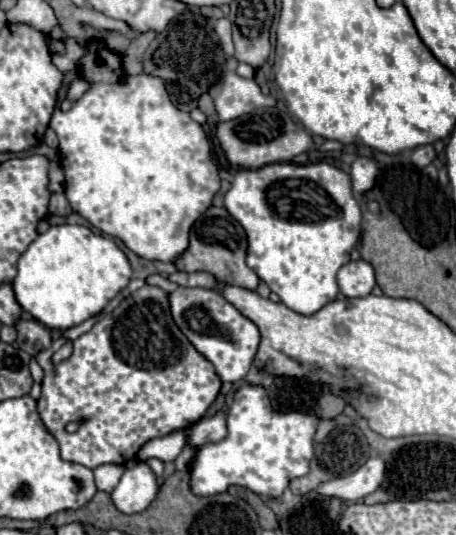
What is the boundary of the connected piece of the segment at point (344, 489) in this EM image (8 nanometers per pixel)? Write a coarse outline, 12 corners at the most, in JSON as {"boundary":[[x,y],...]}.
{"boundary":[[382,457],[354,473],[322,483],[318,493],[358,501],[380,487]]}

